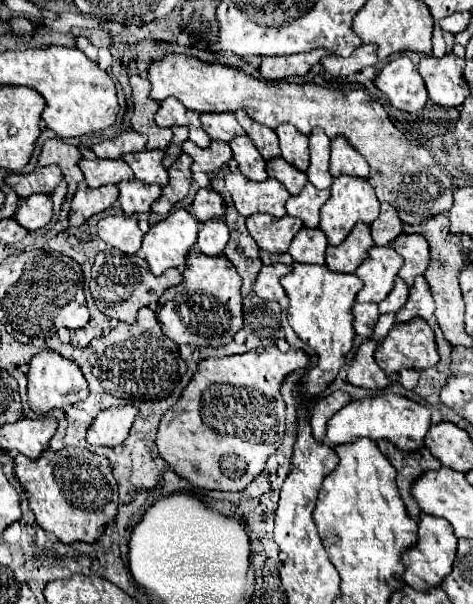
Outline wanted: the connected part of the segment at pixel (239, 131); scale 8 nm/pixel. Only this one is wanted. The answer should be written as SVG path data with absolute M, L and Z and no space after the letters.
M205 113L201 115L201 125L211 135L211 139L219 139L225 143L245 133L233 113Z

